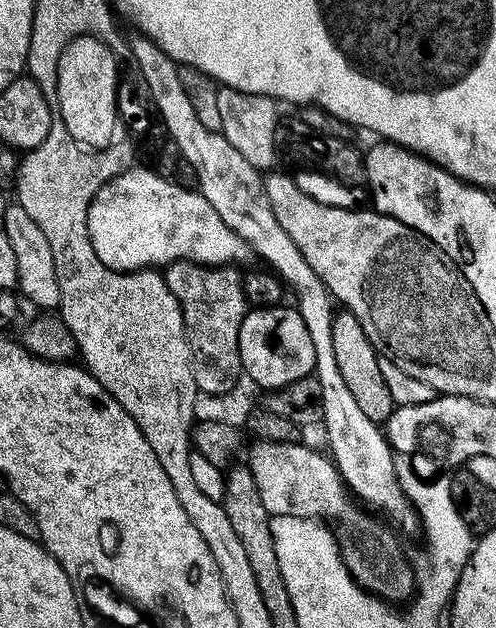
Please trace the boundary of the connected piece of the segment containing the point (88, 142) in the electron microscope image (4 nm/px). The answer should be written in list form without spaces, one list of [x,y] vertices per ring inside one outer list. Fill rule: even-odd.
[[[95,35],[77,36],[63,50],[58,61],[57,113],[78,144],[89,149],[104,149],[112,144],[115,127],[119,125],[118,82],[117,59],[113,57],[111,49]]]

